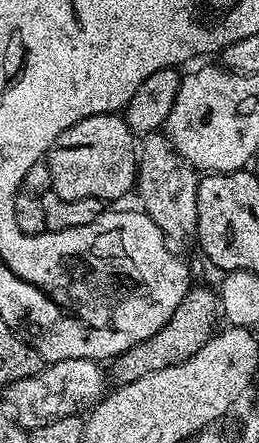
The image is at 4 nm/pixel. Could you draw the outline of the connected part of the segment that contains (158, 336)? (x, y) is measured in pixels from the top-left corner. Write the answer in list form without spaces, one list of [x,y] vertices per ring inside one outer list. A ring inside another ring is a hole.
[[[191,285],[186,291],[184,300],[178,305],[176,312],[172,312],[168,324],[164,324],[160,332],[156,332],[148,340],[140,340],[140,344],[128,348],[109,363],[109,377],[113,381],[115,378],[118,386],[132,384],[132,380],[141,380],[152,372],[160,372],[160,368],[182,366],[184,360],[196,356],[196,352],[200,352],[200,348],[208,344],[208,340],[219,325],[217,322],[220,322],[220,298],[215,291],[214,294],[210,291],[213,289],[209,285],[201,285]]]

